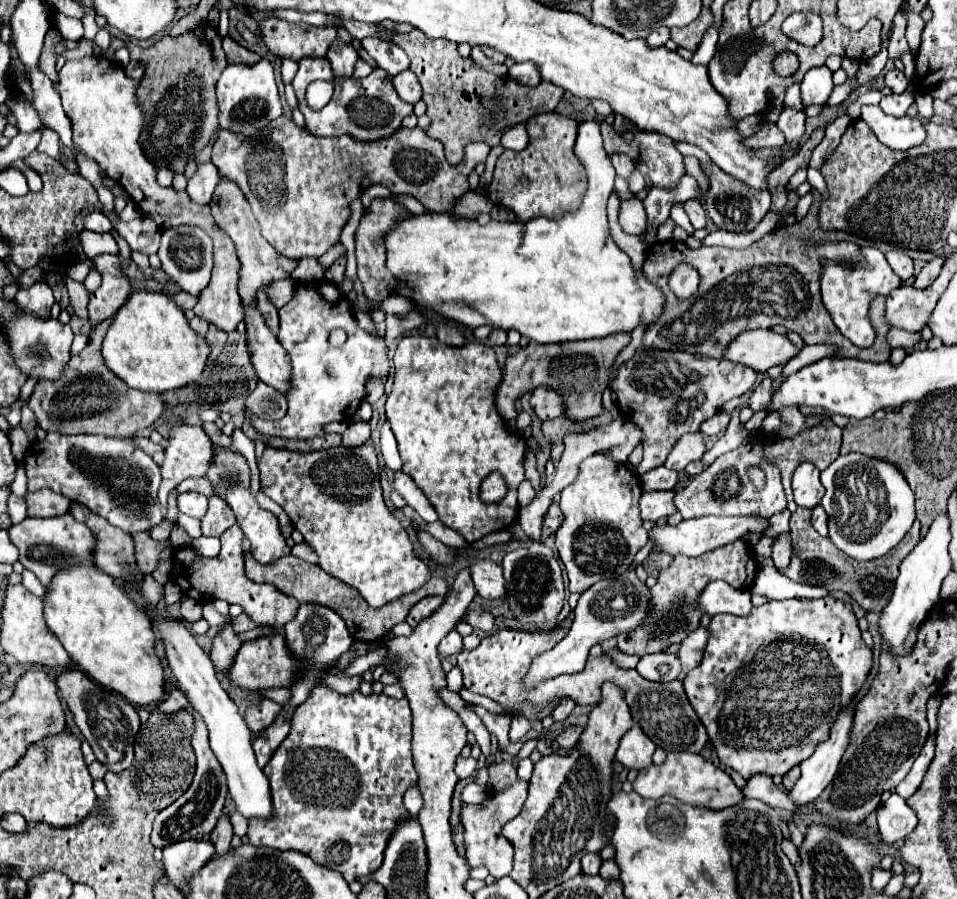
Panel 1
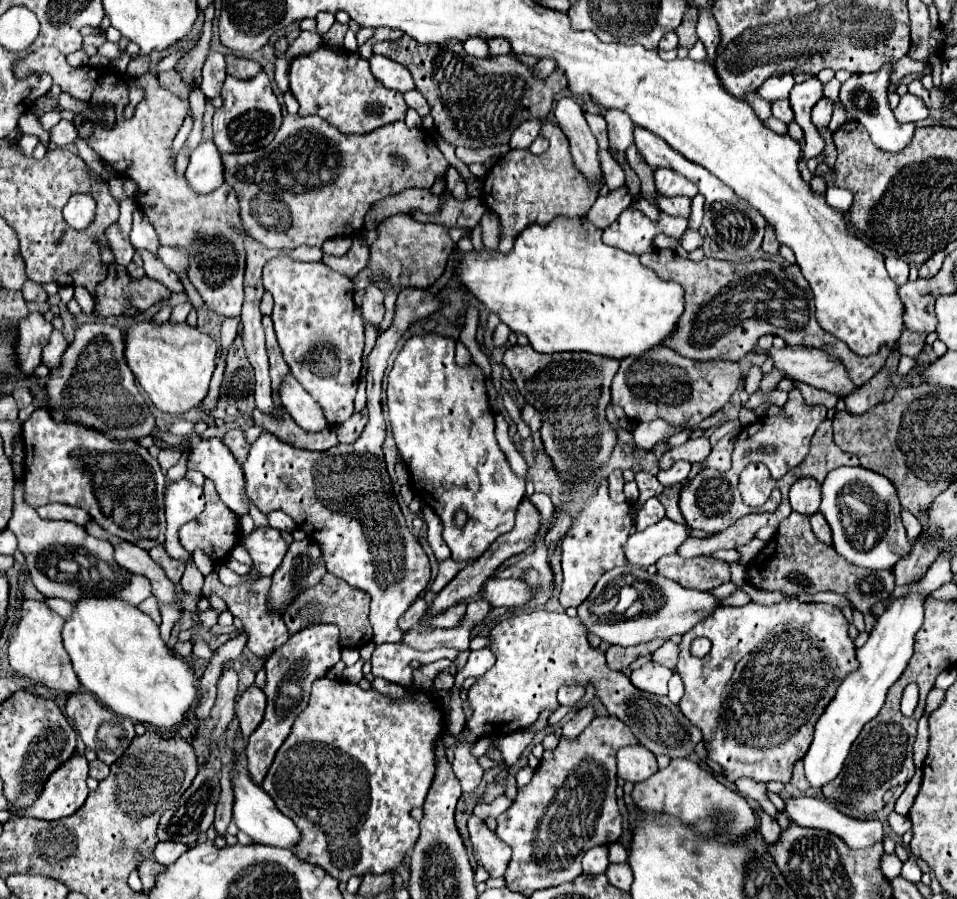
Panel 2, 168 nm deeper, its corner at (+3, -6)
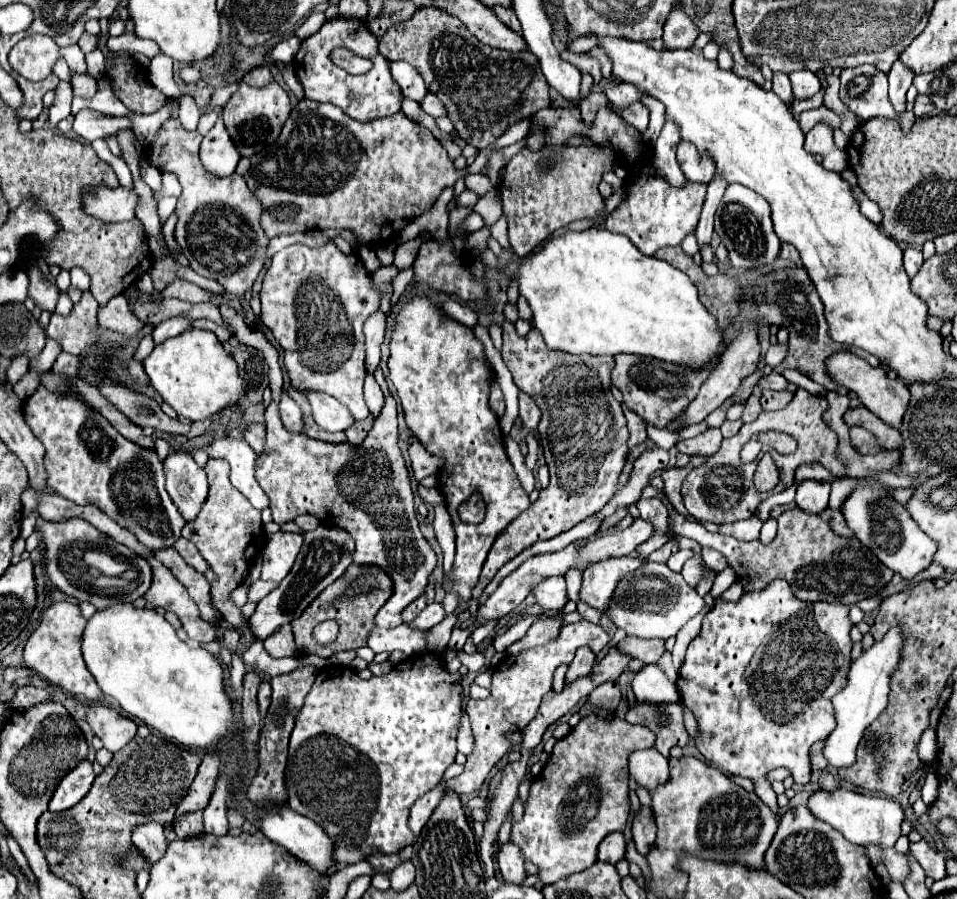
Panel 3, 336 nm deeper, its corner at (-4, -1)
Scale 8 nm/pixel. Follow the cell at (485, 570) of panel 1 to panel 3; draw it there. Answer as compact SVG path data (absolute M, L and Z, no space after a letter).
M551 577L541 581L533 593L537 595L537 605L541 605L545 611L551 613L561 613L563 607L567 605L567 585L563 577Z

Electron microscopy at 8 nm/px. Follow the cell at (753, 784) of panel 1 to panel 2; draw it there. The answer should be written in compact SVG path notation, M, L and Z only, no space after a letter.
M788 798L784 814L798 826L820 828L848 842L852 848L868 848L884 838L880 820L854 820L836 810L832 802L818 798Z

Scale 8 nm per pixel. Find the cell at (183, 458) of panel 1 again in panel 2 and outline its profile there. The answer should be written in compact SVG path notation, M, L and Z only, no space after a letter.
M220 438L200 440L188 452L188 470L202 472L214 482L220 498L236 514L248 514L248 506L242 502L244 474L236 458L228 452Z

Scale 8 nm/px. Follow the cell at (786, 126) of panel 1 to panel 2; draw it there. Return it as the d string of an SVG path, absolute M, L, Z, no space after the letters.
M778 100L772 104L772 116L782 120L784 124L790 124L794 120L794 112L790 108L790 102L788 100Z

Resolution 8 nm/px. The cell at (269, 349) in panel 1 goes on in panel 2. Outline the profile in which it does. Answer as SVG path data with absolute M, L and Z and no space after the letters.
M288 372L282 380L282 384L276 390L278 400L282 402L284 410L292 416L292 420L308 432L320 432L320 428L326 428L328 422L324 420L316 400L304 388L296 382L296 378Z

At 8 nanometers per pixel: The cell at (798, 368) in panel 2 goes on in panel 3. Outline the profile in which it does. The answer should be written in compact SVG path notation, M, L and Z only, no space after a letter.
M847 351L835 353L833 359L827 361L827 369L829 369L831 379L837 381L839 385L845 385L849 391L857 393L857 397L861 399L861 403L869 411L873 411L875 415L879 415L893 429L899 429L901 427L903 415L907 411L907 405L909 405L909 389L899 379L895 379L895 381L889 379L883 367L871 367L869 363L865 363L863 359L851 355Z

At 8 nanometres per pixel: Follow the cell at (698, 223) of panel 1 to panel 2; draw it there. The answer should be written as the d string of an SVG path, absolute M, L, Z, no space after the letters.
M656 196L656 202L658 202L658 208L662 212L666 212L668 216L674 216L674 218L684 218L684 220L690 220L690 212L692 212L692 200L686 198L686 196L680 196L680 198L666 198L666 196Z

